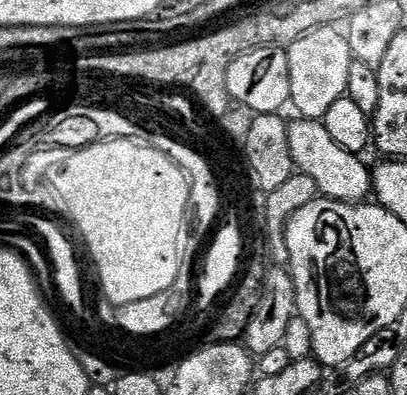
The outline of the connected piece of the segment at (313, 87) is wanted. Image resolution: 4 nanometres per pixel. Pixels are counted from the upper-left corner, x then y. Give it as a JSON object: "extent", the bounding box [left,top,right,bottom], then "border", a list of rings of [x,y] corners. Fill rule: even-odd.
{"extent":[286,25,355,119],"border":[[[325,25],[314,29],[308,35],[296,39],[286,49],[288,75],[290,76],[290,105],[302,119],[321,119],[336,103],[346,96],[348,71],[355,61],[346,33],[341,28]]]}

